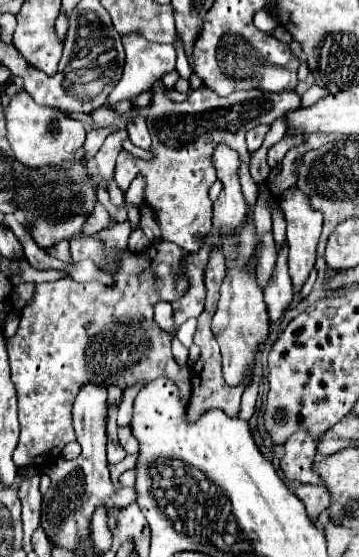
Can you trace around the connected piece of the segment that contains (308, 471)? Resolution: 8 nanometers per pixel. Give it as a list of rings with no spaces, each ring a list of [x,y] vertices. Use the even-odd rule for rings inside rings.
[[[297,430],[287,442],[285,442],[285,454],[281,458],[281,470],[285,472],[287,478],[297,480],[297,482],[307,482],[307,484],[319,484],[321,478],[317,478],[317,472],[313,470],[313,462],[317,460],[317,440],[319,438],[311,438],[309,430]]]

